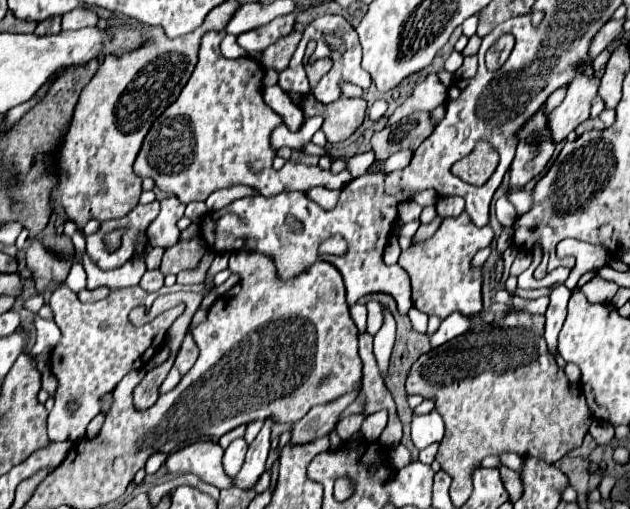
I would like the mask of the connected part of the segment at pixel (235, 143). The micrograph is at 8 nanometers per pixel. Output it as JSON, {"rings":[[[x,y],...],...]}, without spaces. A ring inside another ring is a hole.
{"rings":[[[207,32],[203,36],[193,76],[181,90],[181,96],[147,132],[133,164],[135,172],[141,178],[153,178],[163,192],[177,196],[183,204],[205,200],[211,192],[237,184],[255,186],[263,196],[277,196],[285,190],[307,192],[315,186],[343,188],[351,180],[347,170],[333,174],[319,166],[285,164],[275,172],[271,166],[275,158],[271,134],[283,124],[283,118],[271,112],[263,100],[265,68],[251,56],[233,60],[221,56],[219,44],[223,36],[225,32]]]}

